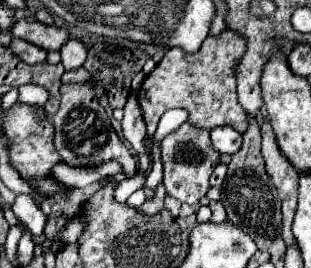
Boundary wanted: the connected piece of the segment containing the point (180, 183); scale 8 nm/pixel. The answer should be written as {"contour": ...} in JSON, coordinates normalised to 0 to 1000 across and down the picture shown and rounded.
{"contour":[[[608,459],[556,489],[518,526],[518,578],[524,578],[524,623],[531,623],[531,698],[537,720],[576,743],[582,757],[627,765],[672,705],[672,660],[691,616],[704,608],[704,571],[685,556],[672,526],[666,481],[633,481]]]}

